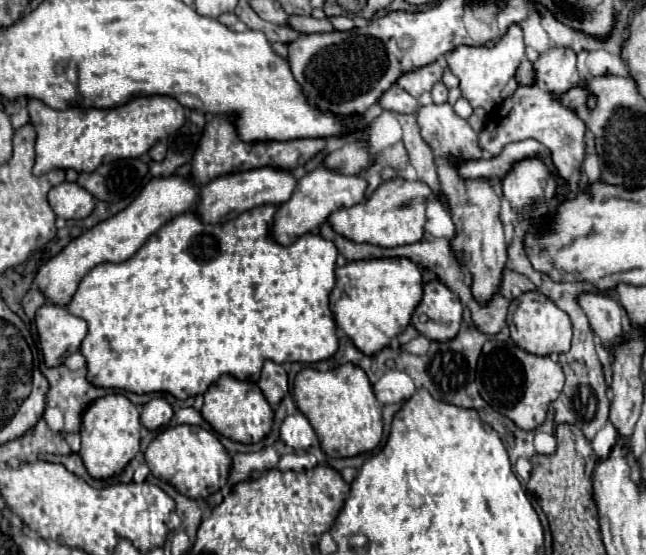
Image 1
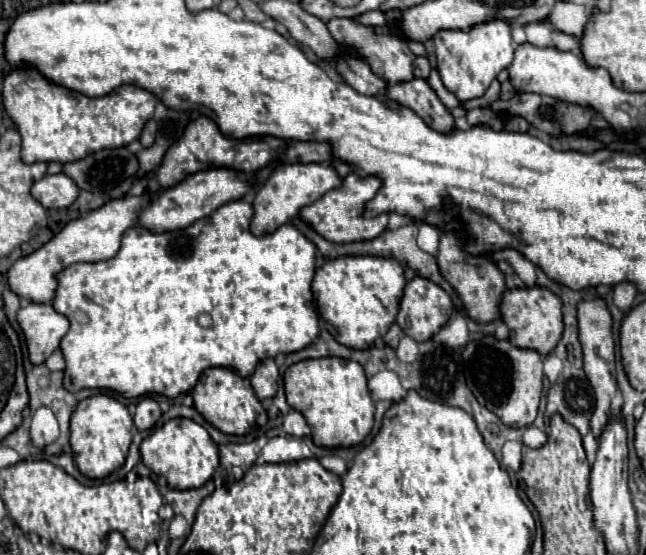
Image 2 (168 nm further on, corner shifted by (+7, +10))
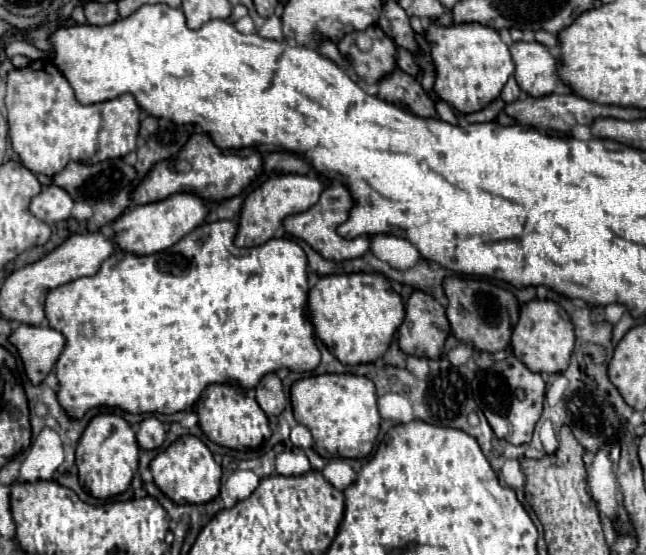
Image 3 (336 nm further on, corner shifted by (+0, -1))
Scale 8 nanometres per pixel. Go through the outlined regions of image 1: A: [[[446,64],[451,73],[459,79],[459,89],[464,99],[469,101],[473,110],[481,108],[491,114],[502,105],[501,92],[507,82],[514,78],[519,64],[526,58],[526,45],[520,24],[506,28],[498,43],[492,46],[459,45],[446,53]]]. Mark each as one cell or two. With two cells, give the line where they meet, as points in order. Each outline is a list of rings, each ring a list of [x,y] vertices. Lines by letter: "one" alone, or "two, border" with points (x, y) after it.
A: one

